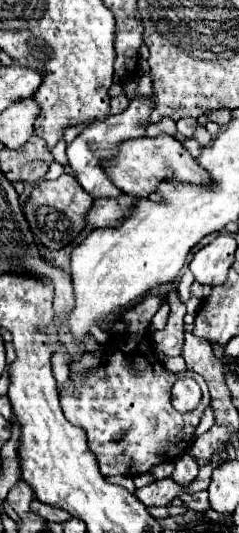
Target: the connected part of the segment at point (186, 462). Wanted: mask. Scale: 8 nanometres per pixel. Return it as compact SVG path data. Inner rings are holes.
M182 455L180 459L176 459L176 469L172 473L172 479L178 485L182 485L182 487L190 485L196 479L196 475L198 475L198 463L192 455Z

